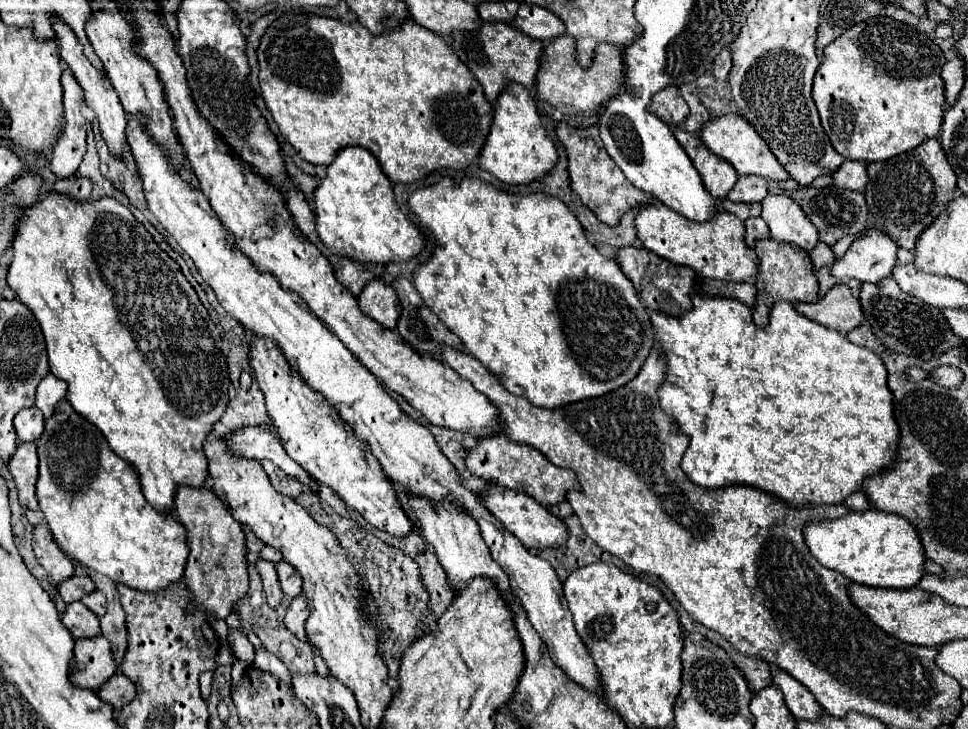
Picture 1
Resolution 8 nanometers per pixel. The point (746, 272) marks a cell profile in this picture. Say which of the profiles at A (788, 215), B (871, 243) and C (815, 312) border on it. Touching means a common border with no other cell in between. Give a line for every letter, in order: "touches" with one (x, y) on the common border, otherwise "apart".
A: apart
B: apart
C: apart

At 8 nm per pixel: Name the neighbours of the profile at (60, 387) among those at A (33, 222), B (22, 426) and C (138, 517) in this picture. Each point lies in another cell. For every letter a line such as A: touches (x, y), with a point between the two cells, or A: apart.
A: touches (62, 380)
B: touches (40, 412)
C: touches (54, 408)

